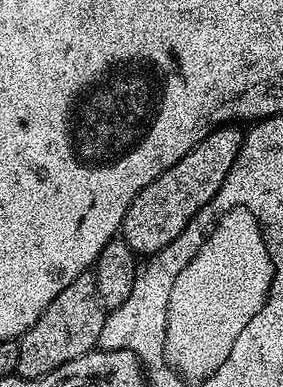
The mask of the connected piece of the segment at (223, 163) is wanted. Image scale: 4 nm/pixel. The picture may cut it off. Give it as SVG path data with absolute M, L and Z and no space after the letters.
M236 128L213 129L212 133L206 136L206 140L202 140L194 149L186 152L186 156L182 156L182 160L178 160L178 164L166 168L166 172L162 172L162 176L158 176L150 184L146 184L146 188L142 188L142 192L138 192L138 196L134 196L124 217L122 237L125 244L137 256L155 256L158 251L164 250L186 228L191 218L206 204L210 204L210 200L218 192L218 188L222 188L222 184L238 156L240 146L244 143L244 134L232 129Z

